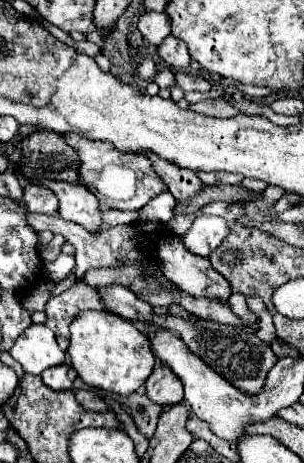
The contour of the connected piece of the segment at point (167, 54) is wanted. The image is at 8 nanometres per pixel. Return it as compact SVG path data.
M168 35L162 41L162 45L158 47L158 55L174 71L184 71L184 69L190 67L190 55L188 55L186 45L180 39L172 37L172 35Z

